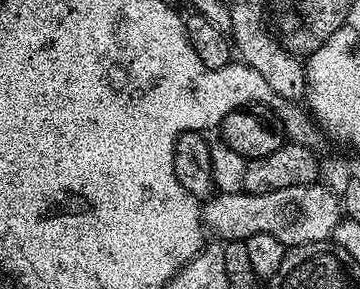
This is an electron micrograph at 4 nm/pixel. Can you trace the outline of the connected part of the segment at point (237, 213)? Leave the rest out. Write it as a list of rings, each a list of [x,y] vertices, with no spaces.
[[[321,182],[309,183],[259,195],[251,195],[245,190],[231,195],[218,193],[205,200],[202,221],[222,241],[244,241],[256,233],[268,233],[287,249],[305,243],[325,243],[344,218],[344,208],[339,196],[322,186]]]

